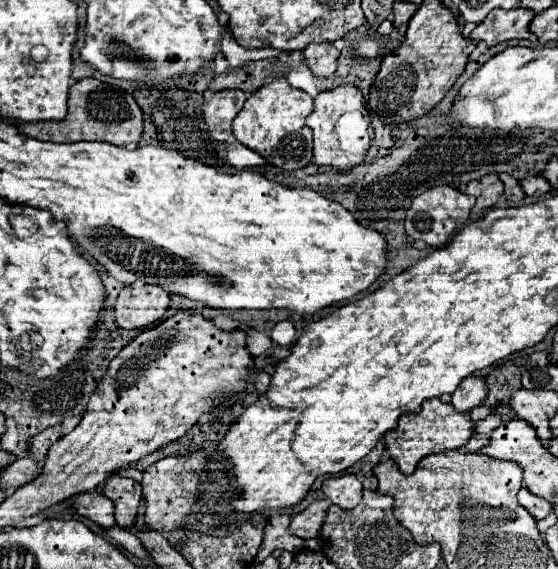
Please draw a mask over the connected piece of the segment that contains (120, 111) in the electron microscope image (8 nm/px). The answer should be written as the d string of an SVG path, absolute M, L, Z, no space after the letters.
M83 78L69 88L67 100L69 112L63 120L49 122L21 122L17 128L29 138L47 142L79 142L79 140L103 140L115 146L137 144L143 134L143 114L133 96L111 84L103 84L97 78Z

